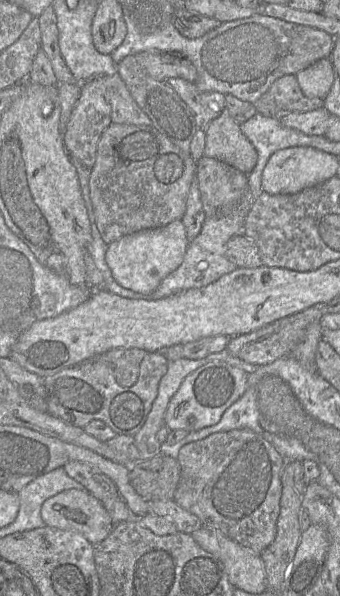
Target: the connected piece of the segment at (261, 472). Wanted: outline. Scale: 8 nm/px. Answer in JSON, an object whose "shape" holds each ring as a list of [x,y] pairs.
{"shape":[[[233,429],[213,433],[184,445],[176,459],[181,474],[173,500],[196,515],[202,527],[216,529],[258,554],[274,541],[282,494],[281,473],[287,461],[272,444],[250,429]]]}

